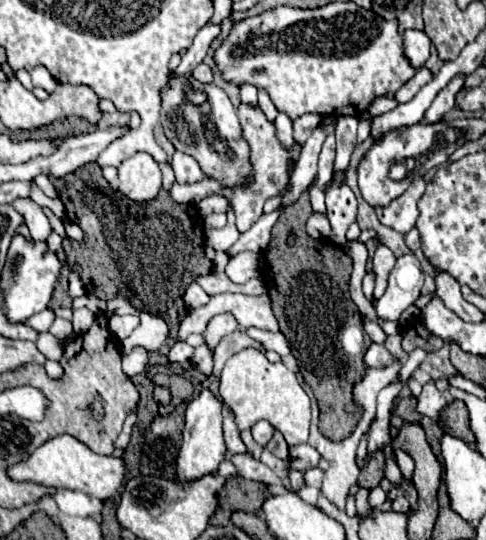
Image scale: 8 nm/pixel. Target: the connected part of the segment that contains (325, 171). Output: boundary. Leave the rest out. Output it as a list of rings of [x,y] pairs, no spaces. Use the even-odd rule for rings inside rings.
[[[329,134],[325,144],[323,144],[323,150],[319,154],[319,174],[317,174],[317,186],[321,190],[327,188],[327,184],[331,182],[333,178],[333,162],[335,162],[337,140],[335,134]]]

